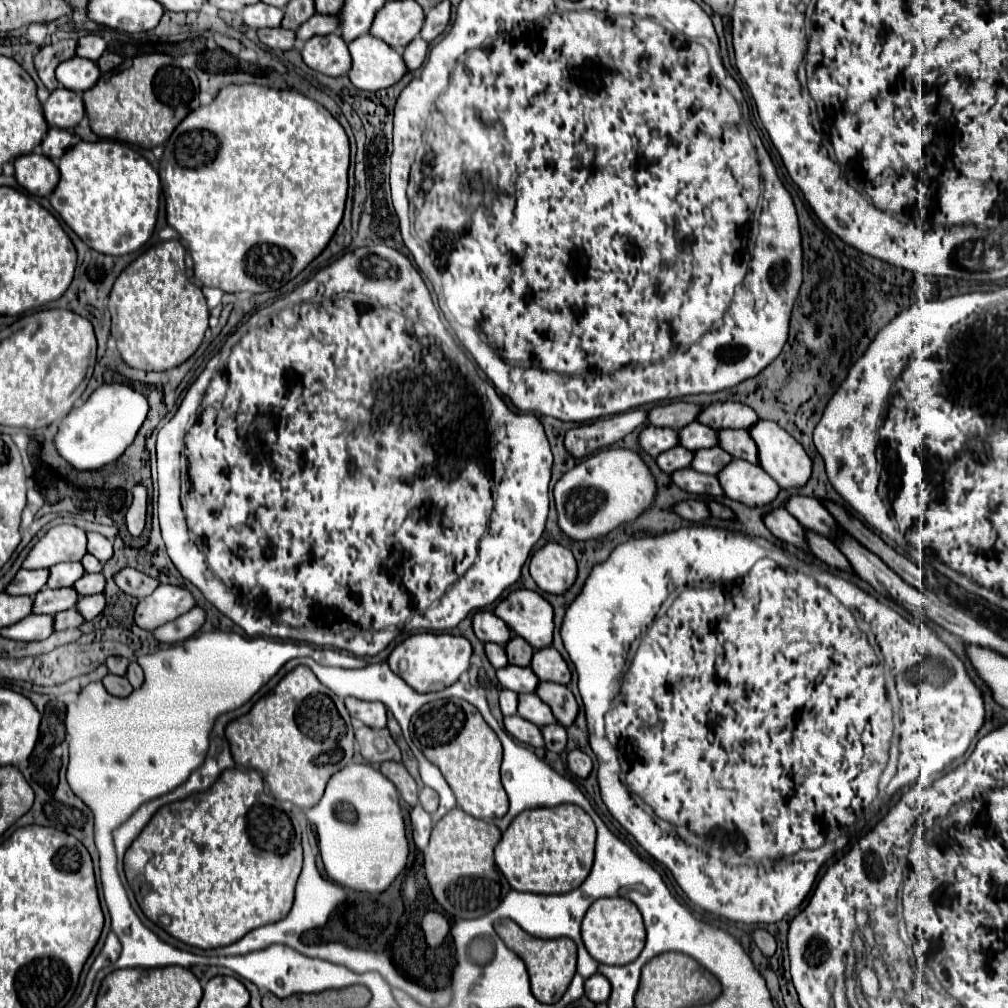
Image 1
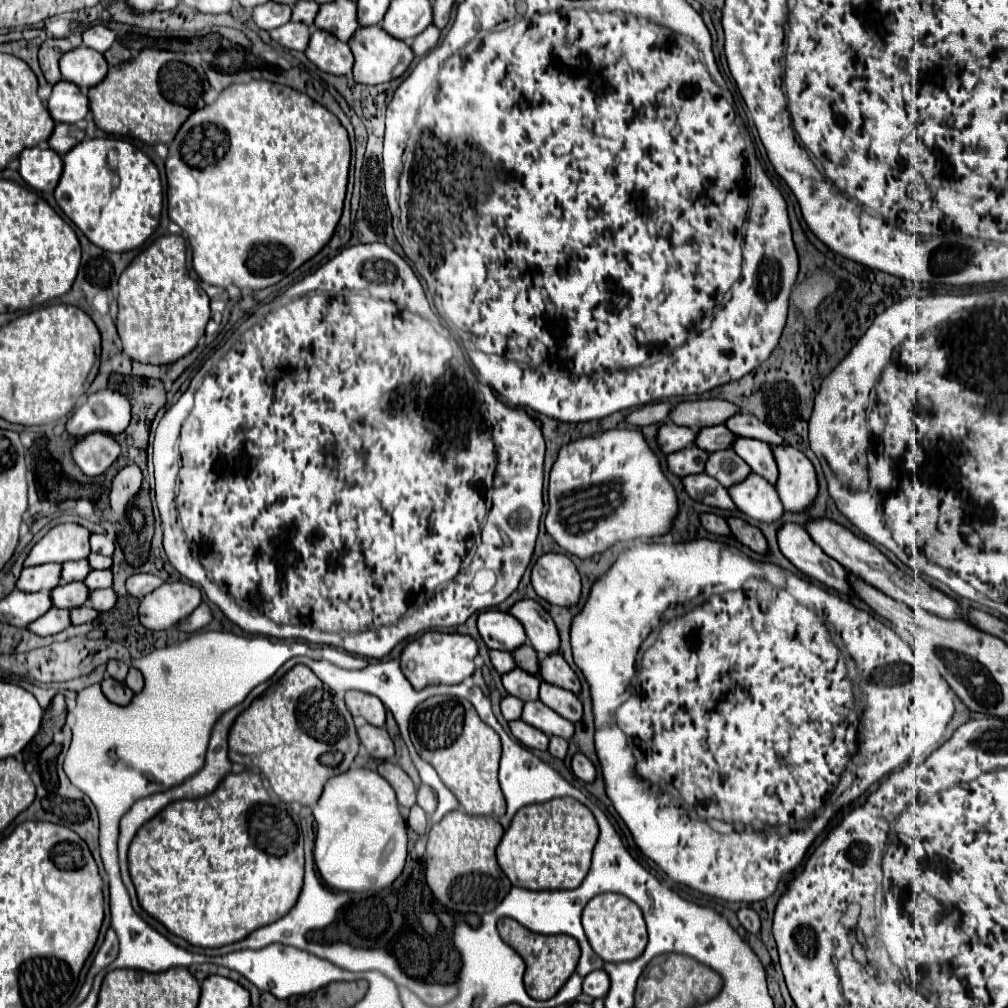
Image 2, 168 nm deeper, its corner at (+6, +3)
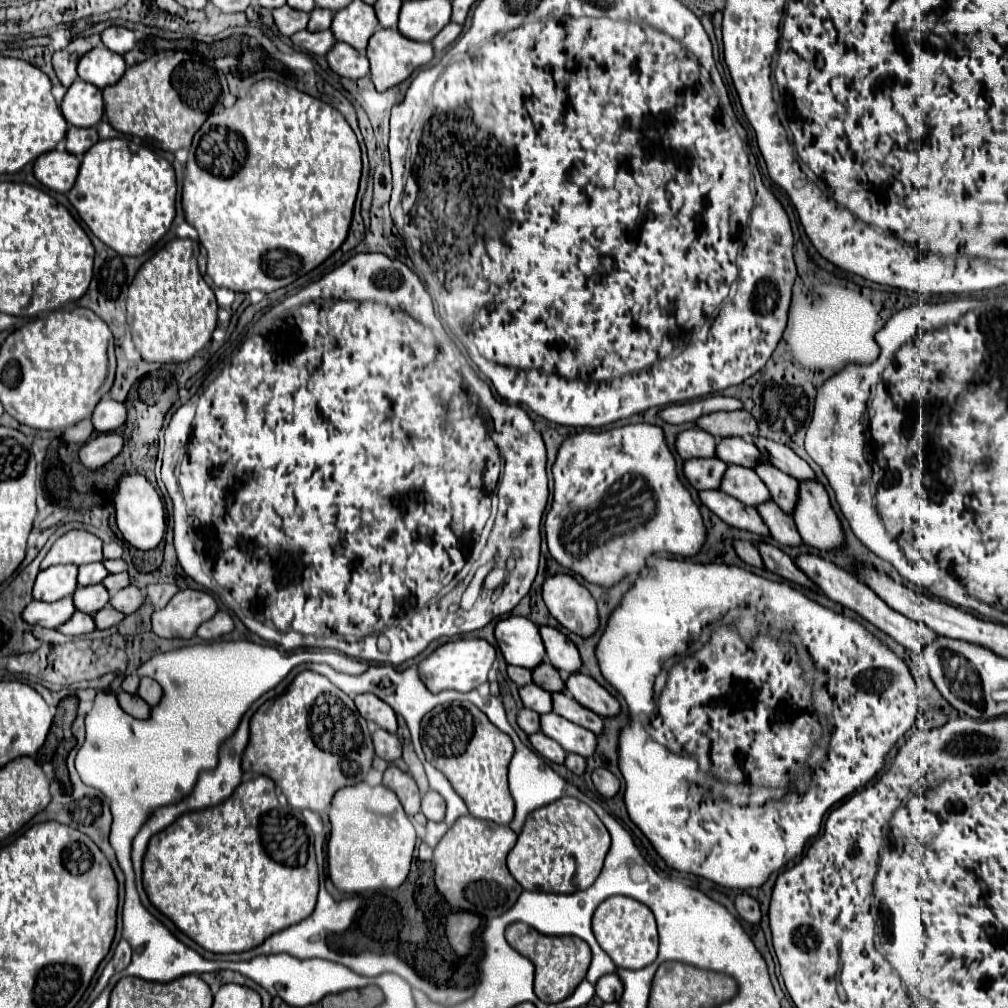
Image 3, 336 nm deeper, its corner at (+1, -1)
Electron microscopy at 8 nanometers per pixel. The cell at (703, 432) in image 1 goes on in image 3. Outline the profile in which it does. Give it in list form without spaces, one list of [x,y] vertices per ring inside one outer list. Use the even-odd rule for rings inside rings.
[[[723,438],[717,446],[717,458],[721,458],[725,464],[737,464],[745,468],[755,468],[767,462],[757,446],[745,442],[743,438]]]

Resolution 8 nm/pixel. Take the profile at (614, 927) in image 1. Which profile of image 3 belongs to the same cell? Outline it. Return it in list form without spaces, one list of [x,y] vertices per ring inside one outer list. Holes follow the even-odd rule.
[[[611,896],[599,904],[593,916],[593,934],[599,946],[611,956],[615,966],[627,970],[639,970],[649,966],[657,958],[659,936],[653,912],[639,900],[627,896]]]

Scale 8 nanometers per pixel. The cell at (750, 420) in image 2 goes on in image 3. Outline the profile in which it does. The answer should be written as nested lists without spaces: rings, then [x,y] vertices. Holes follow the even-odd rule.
[[[755,436],[755,444],[769,458],[769,462],[773,466],[777,466],[781,472],[793,476],[799,482],[815,480],[815,474],[809,468],[809,464],[803,458],[799,458],[791,448],[777,444],[777,442],[771,442],[767,438],[759,438],[759,436]]]

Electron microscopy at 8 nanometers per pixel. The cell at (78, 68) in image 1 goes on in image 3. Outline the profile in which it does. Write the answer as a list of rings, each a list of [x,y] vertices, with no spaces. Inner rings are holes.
[[[99,46],[79,60],[77,72],[81,80],[91,82],[97,88],[105,88],[121,80],[121,76],[125,74],[125,58],[105,46]]]

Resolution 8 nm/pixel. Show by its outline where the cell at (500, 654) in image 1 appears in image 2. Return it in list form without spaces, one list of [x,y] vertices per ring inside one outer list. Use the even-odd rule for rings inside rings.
[[[490,650],[490,660],[492,660],[492,666],[494,666],[500,674],[510,672],[510,670],[516,666],[514,660],[512,660],[512,654],[500,652],[500,650]]]

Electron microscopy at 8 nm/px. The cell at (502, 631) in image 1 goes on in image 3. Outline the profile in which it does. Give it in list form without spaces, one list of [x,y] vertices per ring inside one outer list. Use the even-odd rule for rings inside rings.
[[[509,616],[499,620],[495,638],[507,664],[533,670],[545,660],[545,646],[539,636],[539,628],[527,618]]]

